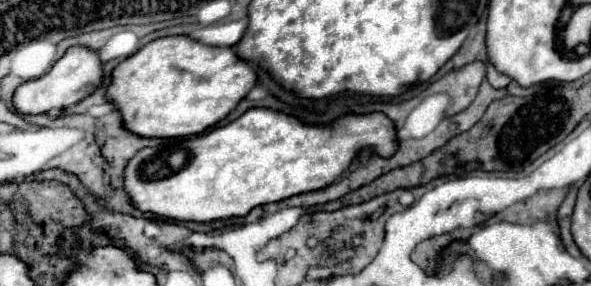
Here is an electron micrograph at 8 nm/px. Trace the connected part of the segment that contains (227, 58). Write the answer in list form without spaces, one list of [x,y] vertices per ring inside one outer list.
[[[168,35],[150,41],[114,69],[108,97],[120,109],[124,125],[128,125],[132,133],[140,137],[188,137],[220,123],[250,93],[256,79],[258,75],[252,63],[240,59],[234,47],[212,47],[188,35]]]

